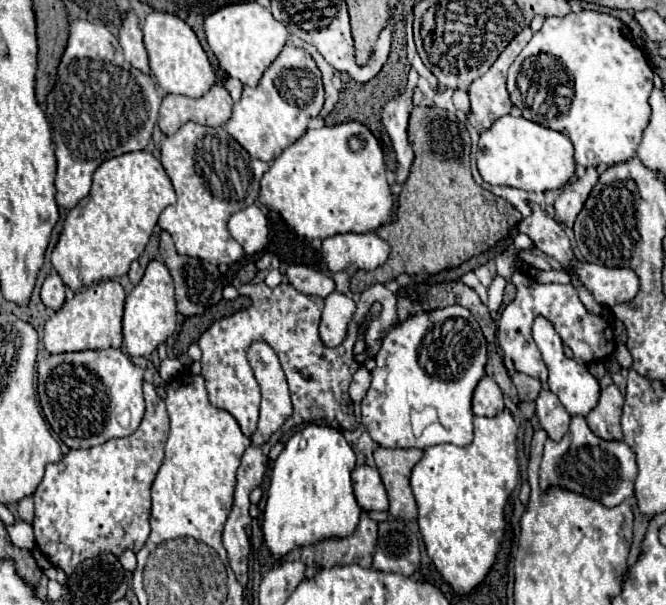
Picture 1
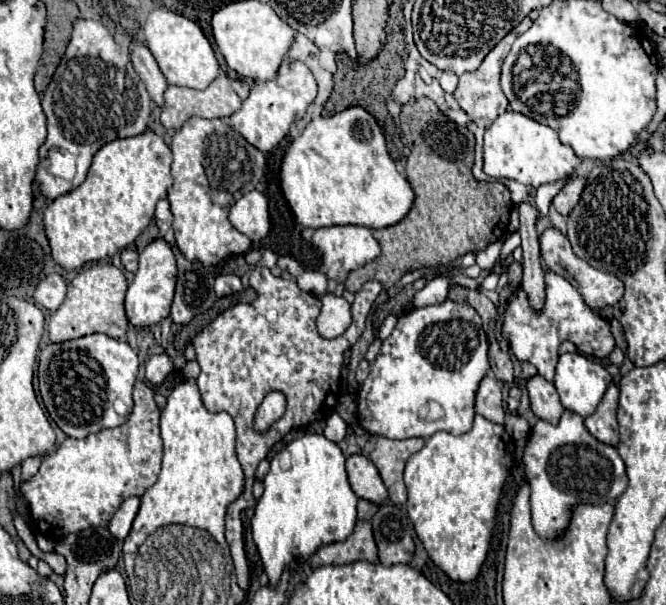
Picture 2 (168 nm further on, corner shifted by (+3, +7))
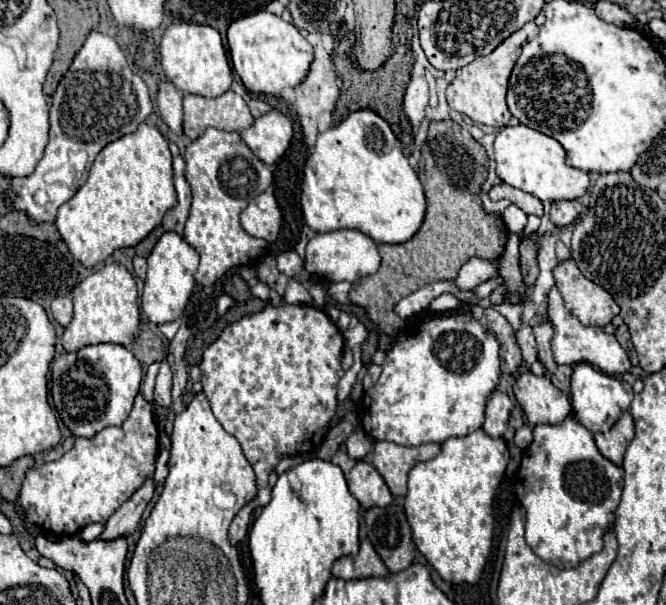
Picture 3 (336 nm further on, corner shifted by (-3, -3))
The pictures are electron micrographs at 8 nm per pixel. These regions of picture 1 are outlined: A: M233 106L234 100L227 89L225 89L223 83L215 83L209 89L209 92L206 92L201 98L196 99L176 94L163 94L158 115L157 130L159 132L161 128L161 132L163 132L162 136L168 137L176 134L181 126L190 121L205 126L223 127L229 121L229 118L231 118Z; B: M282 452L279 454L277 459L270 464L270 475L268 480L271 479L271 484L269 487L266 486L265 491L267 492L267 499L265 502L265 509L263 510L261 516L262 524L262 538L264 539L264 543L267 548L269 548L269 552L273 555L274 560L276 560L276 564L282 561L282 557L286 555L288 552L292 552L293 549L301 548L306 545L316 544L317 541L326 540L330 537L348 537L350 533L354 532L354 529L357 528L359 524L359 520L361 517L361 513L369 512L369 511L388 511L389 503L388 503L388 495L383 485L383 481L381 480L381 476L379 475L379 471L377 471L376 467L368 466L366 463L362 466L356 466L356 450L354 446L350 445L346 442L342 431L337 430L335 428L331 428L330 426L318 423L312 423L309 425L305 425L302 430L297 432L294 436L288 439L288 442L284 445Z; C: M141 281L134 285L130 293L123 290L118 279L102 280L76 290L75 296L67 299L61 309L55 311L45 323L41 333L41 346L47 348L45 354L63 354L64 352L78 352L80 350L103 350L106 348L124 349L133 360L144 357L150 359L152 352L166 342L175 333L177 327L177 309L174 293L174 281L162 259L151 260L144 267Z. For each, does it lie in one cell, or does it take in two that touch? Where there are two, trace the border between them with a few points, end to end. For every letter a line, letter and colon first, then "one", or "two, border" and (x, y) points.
A: one
B: two, border (356, 466), (350, 472), (350, 479), (354, 498), (364, 511)
C: two, border (126, 293), (121, 318), (123, 347)

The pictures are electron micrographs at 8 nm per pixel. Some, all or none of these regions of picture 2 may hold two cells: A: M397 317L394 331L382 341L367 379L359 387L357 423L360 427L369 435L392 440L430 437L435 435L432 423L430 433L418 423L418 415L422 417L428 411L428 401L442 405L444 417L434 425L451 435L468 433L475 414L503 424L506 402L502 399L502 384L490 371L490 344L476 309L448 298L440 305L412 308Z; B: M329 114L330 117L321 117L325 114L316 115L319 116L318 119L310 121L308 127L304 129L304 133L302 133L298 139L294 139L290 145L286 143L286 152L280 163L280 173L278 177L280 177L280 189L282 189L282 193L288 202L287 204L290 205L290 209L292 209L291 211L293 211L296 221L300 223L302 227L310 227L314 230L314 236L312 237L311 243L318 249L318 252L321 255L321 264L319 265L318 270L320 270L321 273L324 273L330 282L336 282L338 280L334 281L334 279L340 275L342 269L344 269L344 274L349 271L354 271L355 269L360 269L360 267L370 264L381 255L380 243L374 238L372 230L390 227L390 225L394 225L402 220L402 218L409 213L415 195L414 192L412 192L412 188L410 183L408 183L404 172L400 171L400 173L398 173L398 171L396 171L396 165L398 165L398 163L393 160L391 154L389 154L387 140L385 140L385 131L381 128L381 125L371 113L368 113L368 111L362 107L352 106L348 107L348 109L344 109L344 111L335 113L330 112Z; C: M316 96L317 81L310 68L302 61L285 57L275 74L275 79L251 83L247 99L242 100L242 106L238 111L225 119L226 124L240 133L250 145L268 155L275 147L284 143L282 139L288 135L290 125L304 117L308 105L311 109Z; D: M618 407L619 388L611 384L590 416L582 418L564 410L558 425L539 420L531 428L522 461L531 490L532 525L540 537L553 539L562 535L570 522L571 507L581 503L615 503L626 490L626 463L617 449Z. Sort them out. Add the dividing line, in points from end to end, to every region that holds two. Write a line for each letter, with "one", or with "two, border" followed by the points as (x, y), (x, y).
A: two, border (490, 371), (479, 381), (475, 390), (475, 413)
B: two, border (314, 230), (322, 226), (336, 224), (356, 224), (367, 226), (371, 230)
C: one
D: two, border (584, 418), (584, 426), (594, 436), (607, 444), (616, 446)

